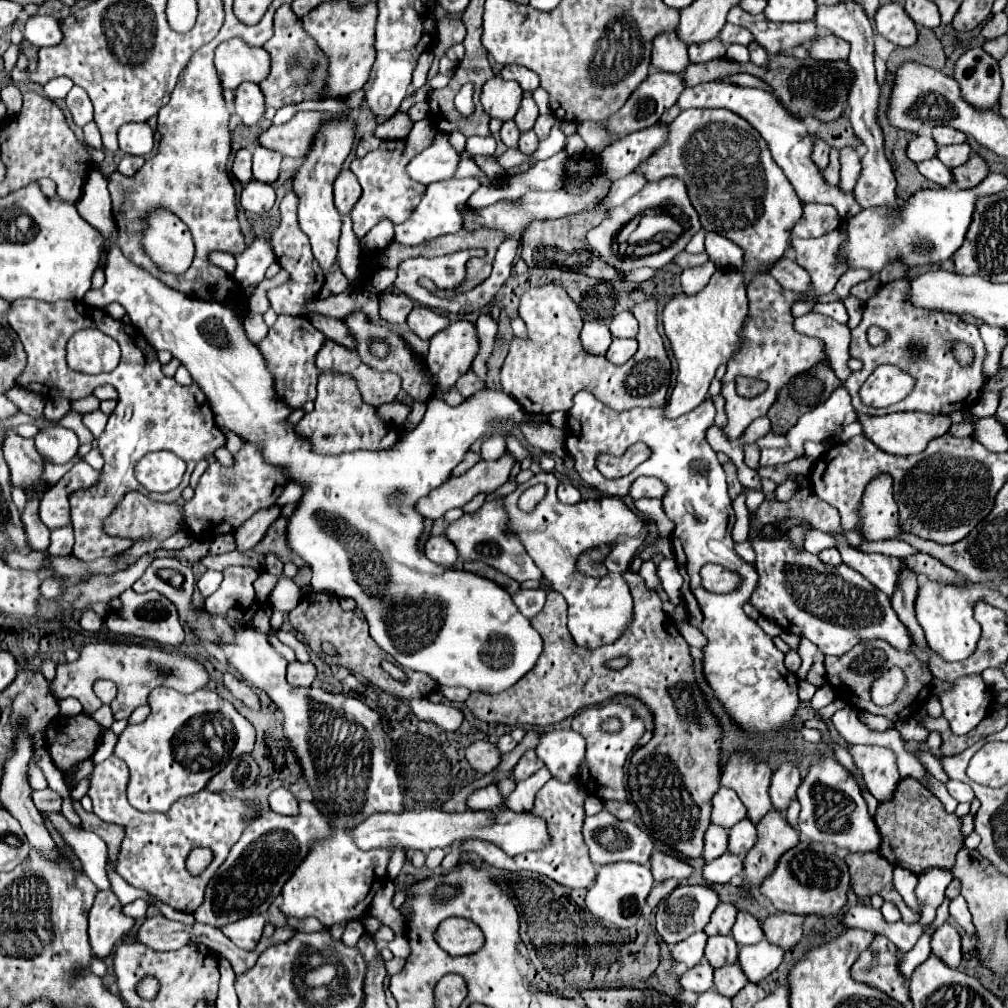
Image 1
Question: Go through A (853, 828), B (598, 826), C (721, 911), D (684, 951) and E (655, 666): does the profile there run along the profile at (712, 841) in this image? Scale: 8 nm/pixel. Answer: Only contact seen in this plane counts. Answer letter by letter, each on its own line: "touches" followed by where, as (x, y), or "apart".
A: apart
B: apart
C: apart
D: apart
E: touches (703, 839)

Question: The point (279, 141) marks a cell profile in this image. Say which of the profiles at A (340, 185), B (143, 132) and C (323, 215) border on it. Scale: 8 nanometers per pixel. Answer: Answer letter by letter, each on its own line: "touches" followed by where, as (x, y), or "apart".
A: apart
B: apart
C: touches (314, 134)

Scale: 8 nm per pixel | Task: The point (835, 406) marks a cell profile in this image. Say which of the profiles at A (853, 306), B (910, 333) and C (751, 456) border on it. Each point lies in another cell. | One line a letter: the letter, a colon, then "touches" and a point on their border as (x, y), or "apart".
A: apart
B: touches (849, 395)
C: touches (759, 456)

